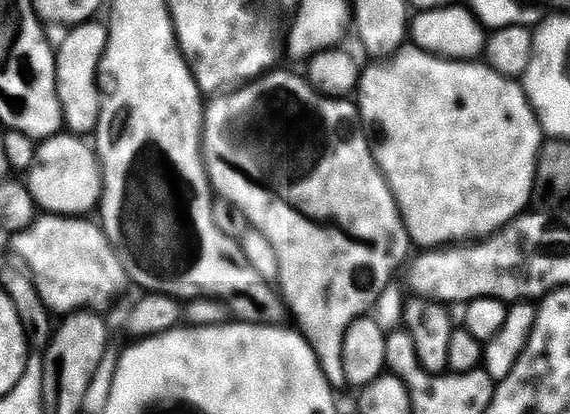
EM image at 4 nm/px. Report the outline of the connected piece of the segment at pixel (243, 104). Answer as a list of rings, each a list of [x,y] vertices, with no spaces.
[[[274,69],[261,77],[239,86],[237,89],[218,93],[214,99],[205,104],[204,118],[202,120],[202,159],[206,163],[206,172],[210,178],[211,188],[225,202],[236,205],[248,217],[251,228],[260,232],[276,249],[276,255],[280,261],[280,294],[288,308],[291,316],[298,318],[297,330],[308,341],[308,345],[316,353],[320,369],[330,386],[335,389],[347,386],[346,374],[344,373],[344,337],[346,330],[355,323],[357,319],[369,316],[370,311],[378,303],[378,298],[386,291],[386,286],[394,279],[398,266],[407,262],[406,254],[412,251],[410,235],[406,232],[406,226],[402,220],[402,214],[398,203],[382,176],[382,171],[374,160],[374,149],[371,140],[366,140],[367,128],[362,121],[362,115],[357,106],[349,98],[330,98],[323,95],[313,86],[309,78],[293,75],[290,71]]]

